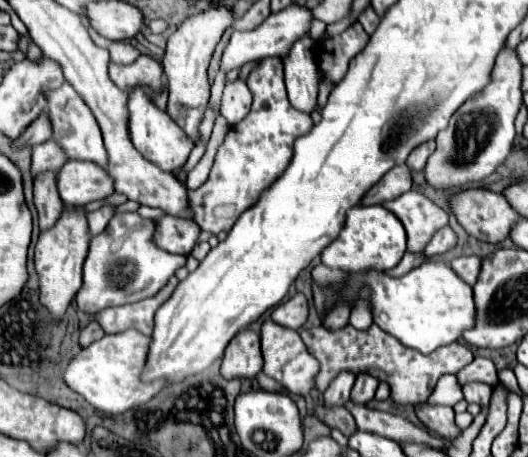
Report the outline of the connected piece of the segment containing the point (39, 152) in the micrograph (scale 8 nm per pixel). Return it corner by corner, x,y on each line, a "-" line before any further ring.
47,140
43,144
37,144
33,148
33,164
31,164
31,172
33,176
45,170
59,170
69,158
63,156
63,148
59,148
59,144
55,144
55,140

